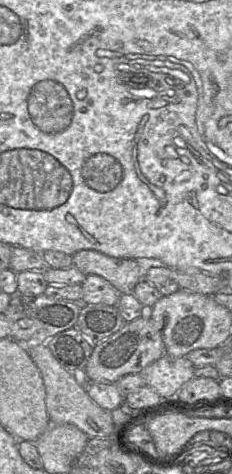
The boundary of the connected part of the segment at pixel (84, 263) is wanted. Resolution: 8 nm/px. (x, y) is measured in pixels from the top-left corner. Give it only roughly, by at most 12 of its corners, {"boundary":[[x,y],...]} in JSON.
{"boundary":[[92,249],[75,253],[72,266],[132,293],[143,270],[135,259]]}

